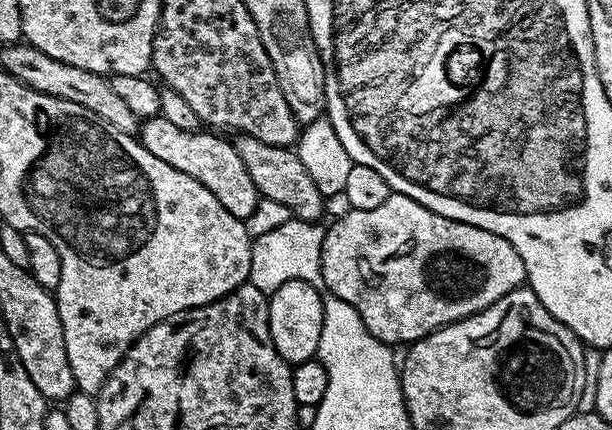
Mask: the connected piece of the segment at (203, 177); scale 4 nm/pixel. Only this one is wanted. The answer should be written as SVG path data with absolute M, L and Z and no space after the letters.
M156 114L151 119L141 120L140 142L148 153L152 153L152 157L160 157L160 161L172 165L172 169L180 169L180 173L188 173L188 177L196 177L196 181L200 181L200 185L204 185L204 189L208 189L208 193L212 193L216 201L220 201L220 205L232 213L232 217L249 220L249 215L260 204L256 185L252 185L252 177L248 177L248 169L244 169L244 161L240 161L240 153L236 153L229 138L206 129L179 129L172 125L172 121Z

